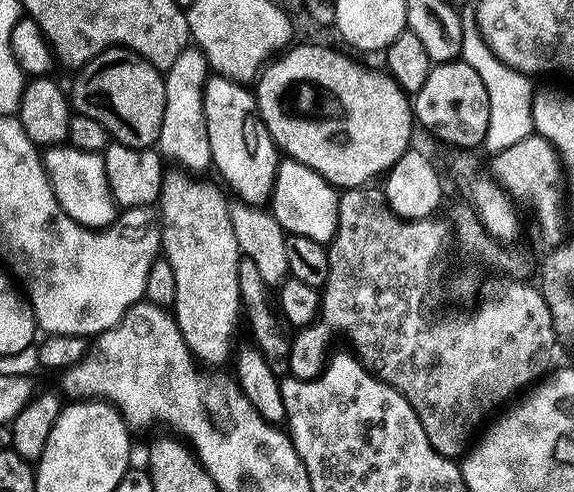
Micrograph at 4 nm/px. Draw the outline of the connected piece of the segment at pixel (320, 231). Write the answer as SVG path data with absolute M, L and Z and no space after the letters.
M285 158L280 164L270 204L272 215L280 226L277 228L288 235L310 237L310 241L330 245L338 233L338 213L342 202L341 196L336 196L332 187L335 186L323 179L315 166L298 159Z

